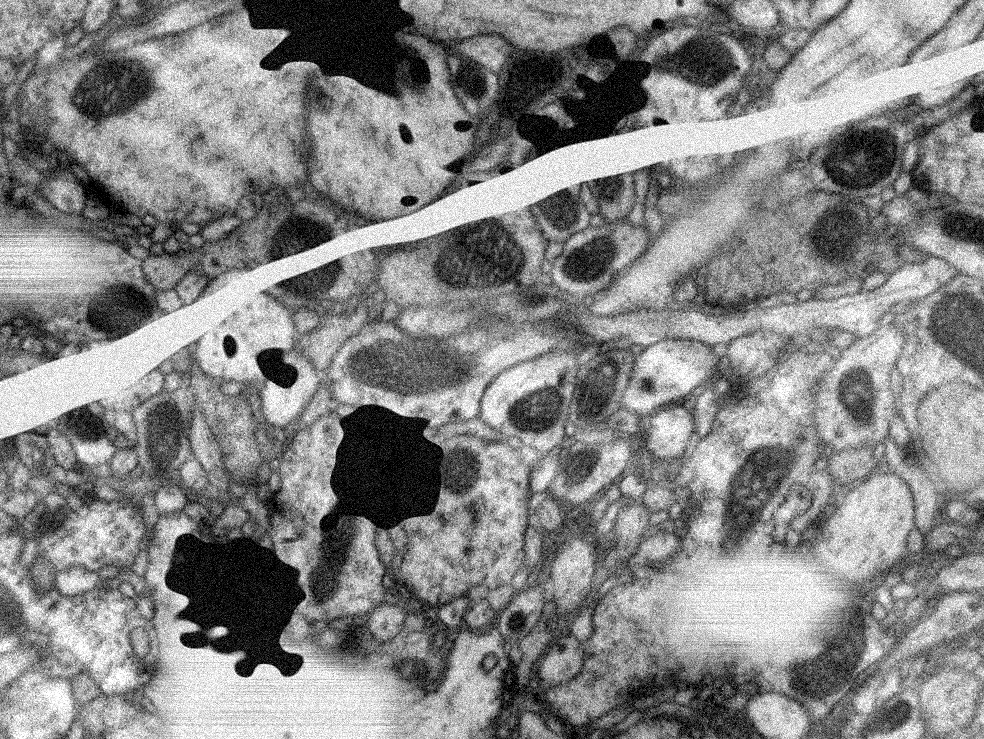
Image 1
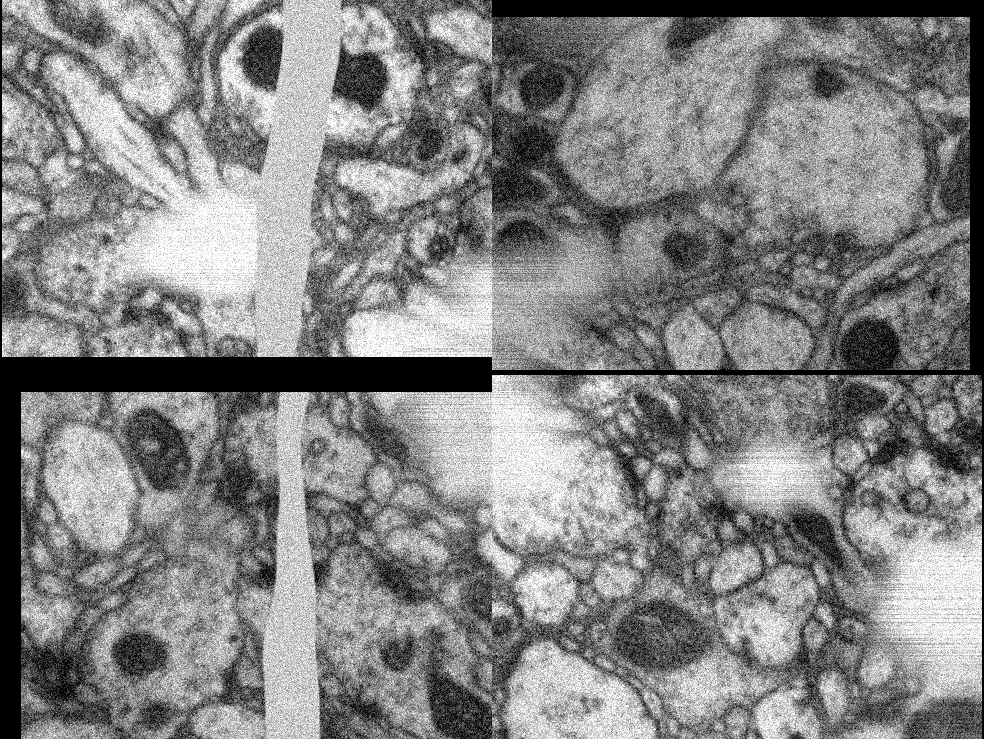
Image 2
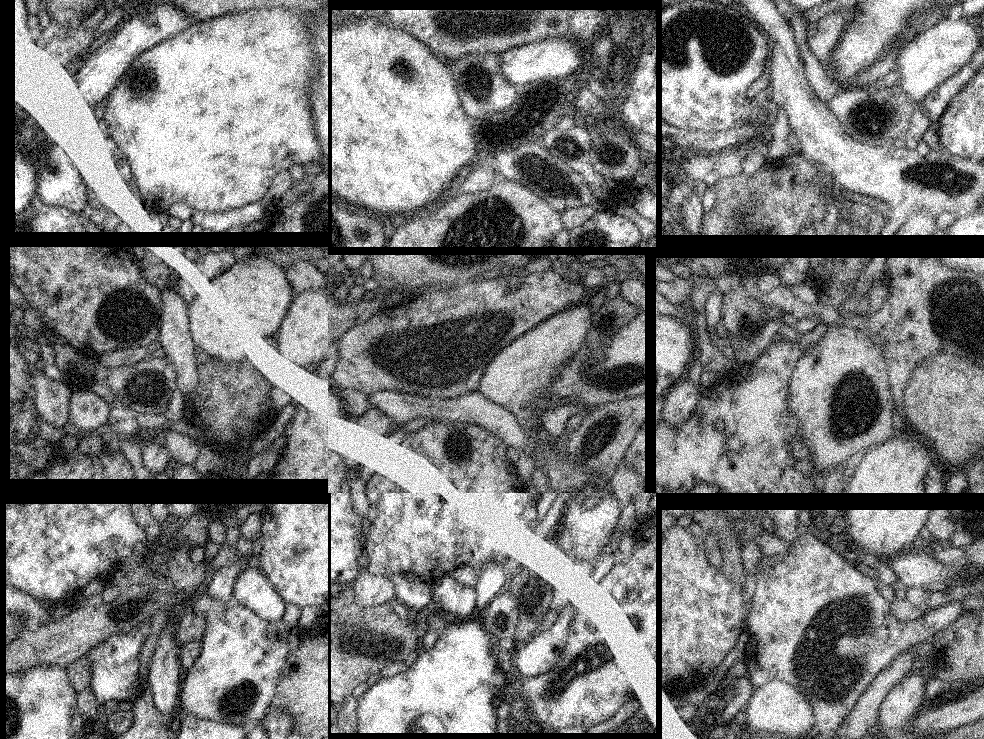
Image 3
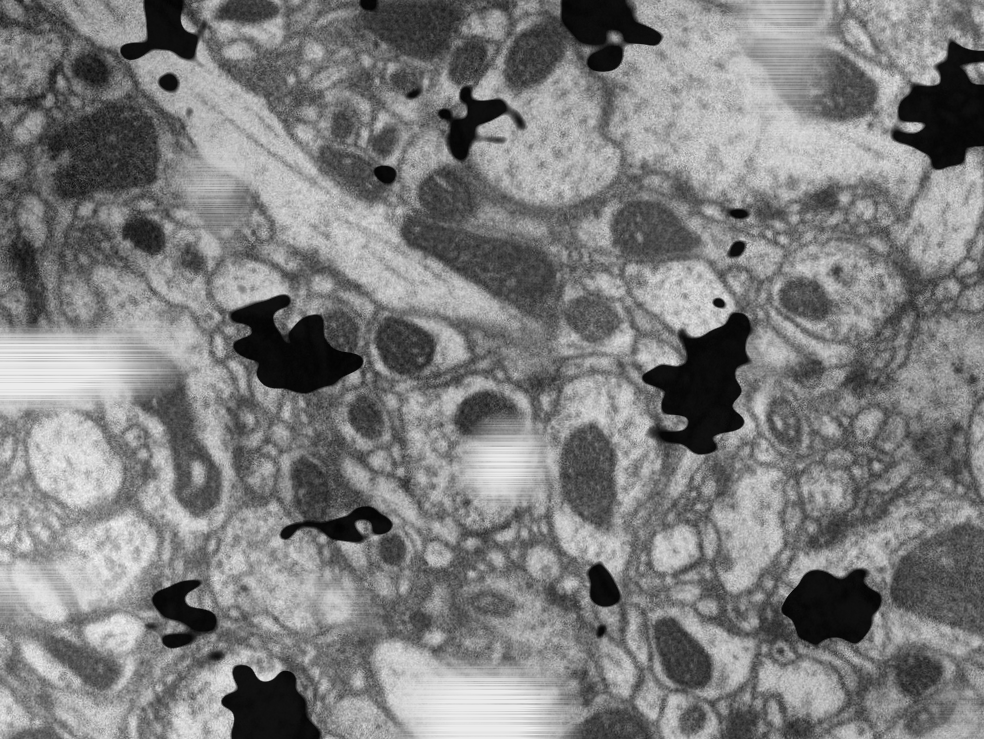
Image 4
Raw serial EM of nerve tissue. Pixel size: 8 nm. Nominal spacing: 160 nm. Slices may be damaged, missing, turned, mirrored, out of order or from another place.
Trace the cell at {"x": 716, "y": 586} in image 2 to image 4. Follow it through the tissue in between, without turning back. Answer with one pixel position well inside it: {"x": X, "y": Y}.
{"x": 672, "y": 549}

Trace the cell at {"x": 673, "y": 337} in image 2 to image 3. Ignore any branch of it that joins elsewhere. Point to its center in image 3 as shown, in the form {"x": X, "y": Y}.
{"x": 307, "y": 336}

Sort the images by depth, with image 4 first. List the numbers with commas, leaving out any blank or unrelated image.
4, 1, 3, 2

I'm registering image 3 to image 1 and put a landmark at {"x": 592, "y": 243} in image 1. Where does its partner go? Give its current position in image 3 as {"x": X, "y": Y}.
{"x": 602, "y": 214}

